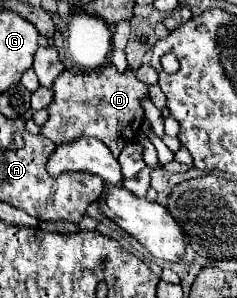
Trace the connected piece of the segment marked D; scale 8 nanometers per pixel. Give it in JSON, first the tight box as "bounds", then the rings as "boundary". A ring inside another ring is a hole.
{"bounds":[42,63,148,157],"boundary":[[[110,63],[98,71],[72,73],[62,71],[54,81],[54,101],[50,103],[50,119],[42,125],[42,135],[54,143],[70,143],[78,137],[94,137],[108,145],[114,157],[120,155],[126,141],[136,141],[144,121],[140,99],[148,95],[148,87],[136,79],[132,71],[118,73]]]}

